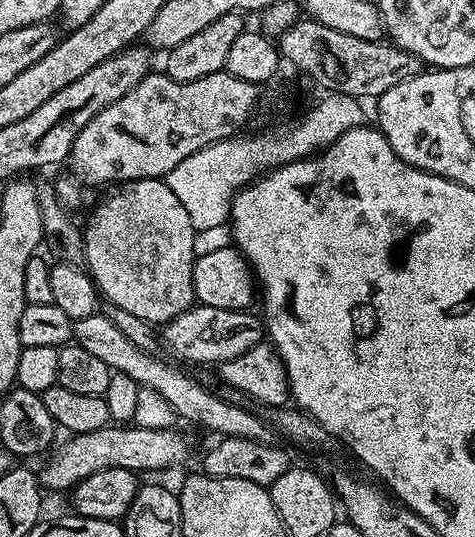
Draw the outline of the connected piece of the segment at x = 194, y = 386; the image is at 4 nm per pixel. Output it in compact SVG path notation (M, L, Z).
M97 311L86 319L75 322L72 326L72 336L75 344L86 347L90 355L98 355L98 359L102 359L102 363L106 363L109 369L129 376L139 387L158 391L158 395L162 395L162 399L170 403L181 422L189 421L192 425L201 425L212 433L220 433L216 435L221 438L241 437L267 445L273 444L274 430L261 414L260 418L258 414L211 393L190 374L183 373L179 364L171 360L163 361L163 356L134 347L134 343L130 343L130 339L126 339L126 335L122 335L122 331L118 331L118 327L114 327L114 323L103 312Z

